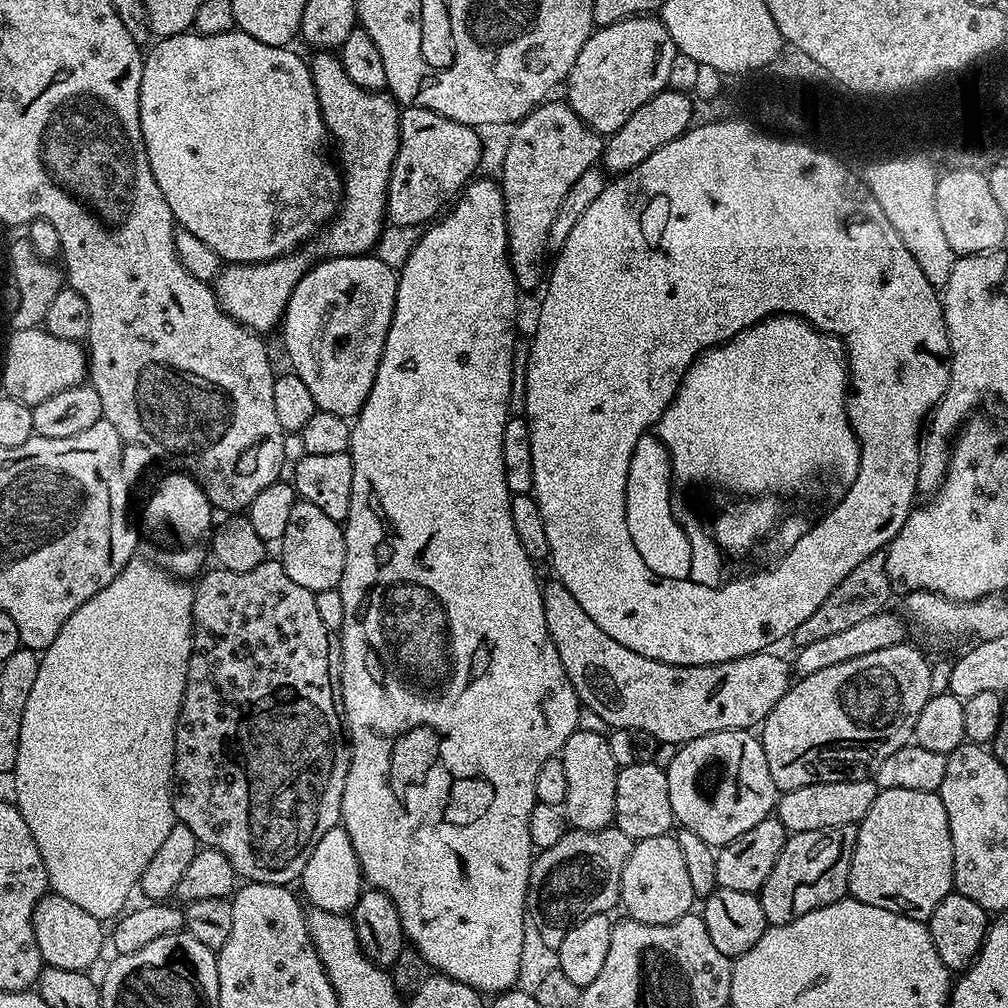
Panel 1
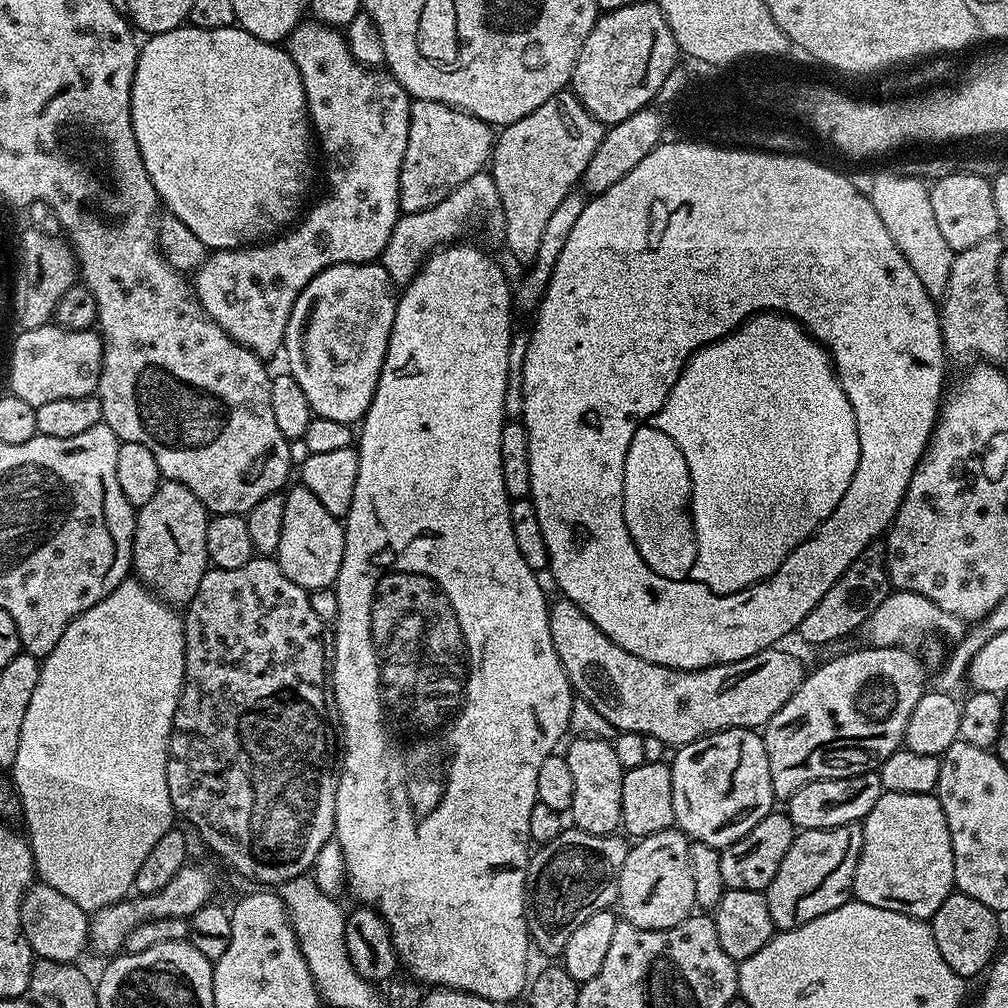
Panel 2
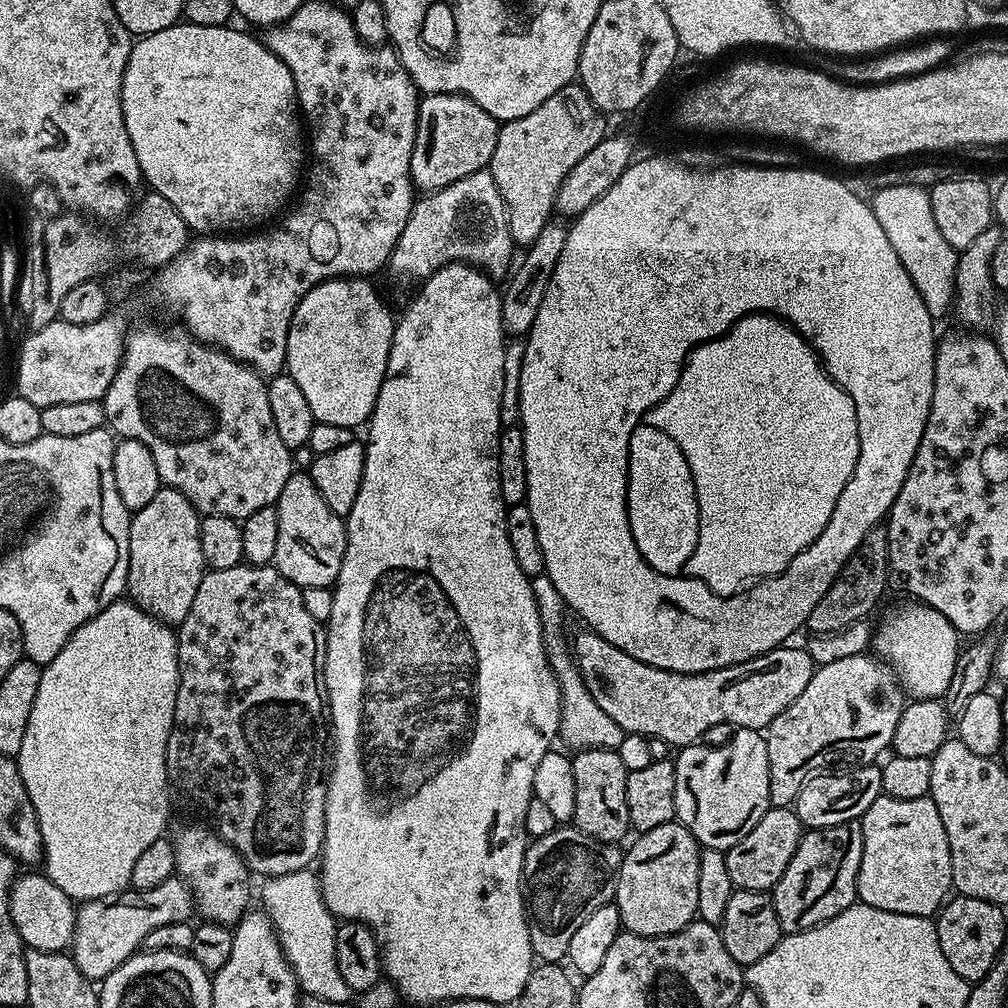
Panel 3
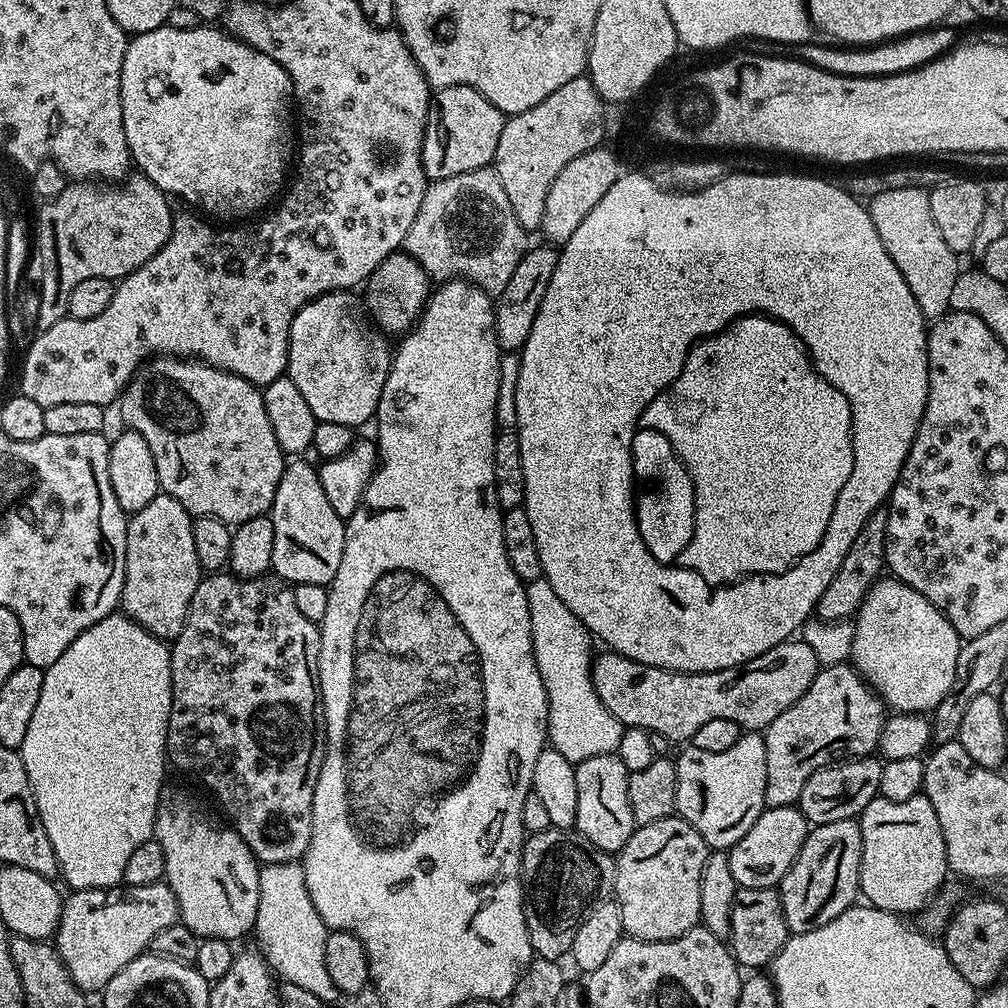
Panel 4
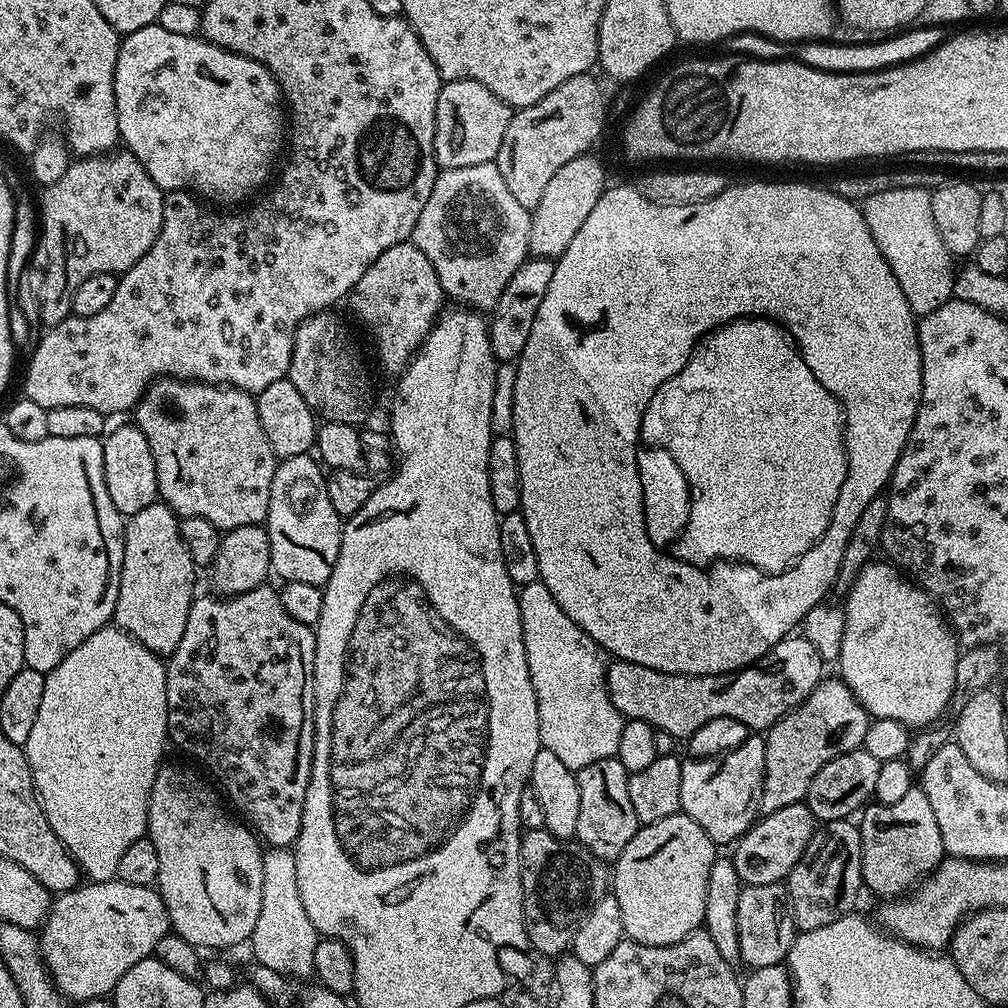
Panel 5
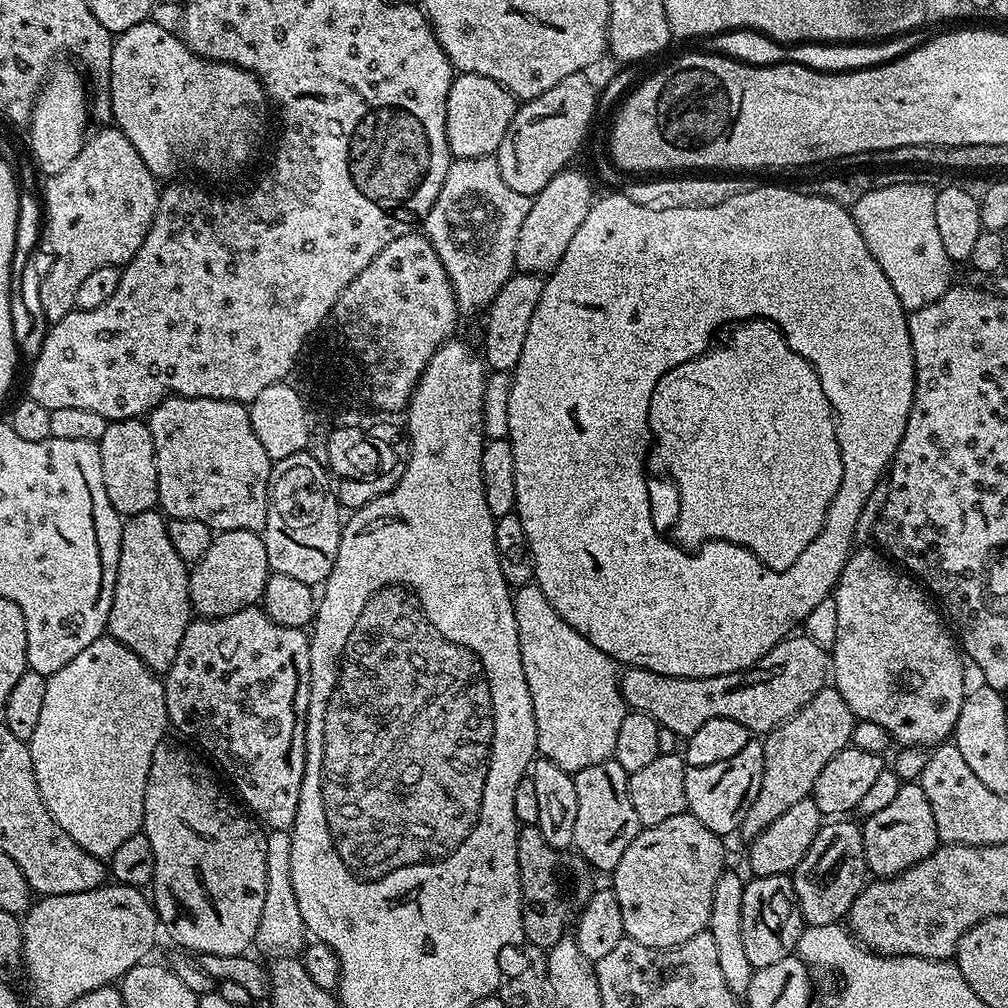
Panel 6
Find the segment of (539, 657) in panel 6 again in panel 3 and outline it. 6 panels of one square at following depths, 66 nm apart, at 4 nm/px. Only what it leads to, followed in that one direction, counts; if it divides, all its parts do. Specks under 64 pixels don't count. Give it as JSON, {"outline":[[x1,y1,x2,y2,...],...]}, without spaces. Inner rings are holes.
{"outline":[[538,575,531,579,535,601,538,602,540,621,544,626,544,648,547,650,548,661,552,672,559,682,560,688,560,735,574,750,586,748,610,748,616,750,625,738,625,732,591,697,582,682,580,671,577,670,575,657,567,641,562,636,562,624,566,605,564,599,554,588,554,582,545,575]]}

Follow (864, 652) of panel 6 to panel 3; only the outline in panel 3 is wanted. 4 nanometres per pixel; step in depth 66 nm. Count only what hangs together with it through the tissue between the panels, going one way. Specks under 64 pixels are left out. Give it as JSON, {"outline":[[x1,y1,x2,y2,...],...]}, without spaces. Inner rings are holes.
{"outline":[[908,603,912,604,898,605,880,625,875,625,870,648,885,664,892,665,901,687,912,700,935,700,943,697,950,678,954,678,954,666,962,651,962,636,929,604]]}

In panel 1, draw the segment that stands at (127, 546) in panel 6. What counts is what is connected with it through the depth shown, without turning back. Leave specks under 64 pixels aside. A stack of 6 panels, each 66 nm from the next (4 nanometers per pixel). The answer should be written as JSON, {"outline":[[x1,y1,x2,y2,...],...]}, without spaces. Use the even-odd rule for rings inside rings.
{"outline":[[183,470,162,477,160,485,154,488,147,493,148,501,144,504,144,532,156,547,155,563,177,578,195,577,205,567,204,559,207,561,210,556,214,527,212,503,206,498,200,483]]}

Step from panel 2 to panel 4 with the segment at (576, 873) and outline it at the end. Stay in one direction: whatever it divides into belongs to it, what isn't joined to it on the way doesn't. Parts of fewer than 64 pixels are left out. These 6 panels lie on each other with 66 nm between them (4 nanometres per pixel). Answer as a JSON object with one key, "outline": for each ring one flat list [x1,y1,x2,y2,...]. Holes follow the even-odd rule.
{"outline":[[550,827,525,839,520,882,524,885,524,917,533,953,541,960,559,961,560,956,571,953,574,934,584,917,613,895,616,856,598,850,575,830]]}

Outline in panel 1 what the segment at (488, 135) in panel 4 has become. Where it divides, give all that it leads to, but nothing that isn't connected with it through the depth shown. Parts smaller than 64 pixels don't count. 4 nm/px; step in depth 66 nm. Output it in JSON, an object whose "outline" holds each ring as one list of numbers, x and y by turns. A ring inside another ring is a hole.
{"outline":[[405,107,400,113,400,145,386,194,387,223,416,228,435,221,445,205,477,175,480,136,477,129,434,114,434,110]]}

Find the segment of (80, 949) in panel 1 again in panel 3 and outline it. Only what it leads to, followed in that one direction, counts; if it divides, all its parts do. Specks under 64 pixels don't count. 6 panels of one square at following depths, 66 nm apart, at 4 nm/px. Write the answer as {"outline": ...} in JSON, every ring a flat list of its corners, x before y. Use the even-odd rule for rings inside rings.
{"outline":[[36,870,25,872,28,872,25,876,24,873,17,875,8,892,10,918,18,934,28,948,47,952,65,951,72,943,77,905,66,894,62,894,62,890,58,890,58,886,54,886,47,876]]}

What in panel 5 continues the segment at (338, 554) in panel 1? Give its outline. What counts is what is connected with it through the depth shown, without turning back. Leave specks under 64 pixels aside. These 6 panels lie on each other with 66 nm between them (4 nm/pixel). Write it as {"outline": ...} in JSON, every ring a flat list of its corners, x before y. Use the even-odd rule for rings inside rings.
{"outline":[[315,455,295,456,286,458,277,463,274,470,274,482,270,482,270,510,266,521,268,537,270,538,270,558,272,559,272,572,281,576,281,581,287,582,310,582,311,584,325,585,334,570,334,562,338,562,338,550,340,549,340,533,342,531,342,518,334,510,334,505,330,503,330,490,328,489,328,478,321,461]]}

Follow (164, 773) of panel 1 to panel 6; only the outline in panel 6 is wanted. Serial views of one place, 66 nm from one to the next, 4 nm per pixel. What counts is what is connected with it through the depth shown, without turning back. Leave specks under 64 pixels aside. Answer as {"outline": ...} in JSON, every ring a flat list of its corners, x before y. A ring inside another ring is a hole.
{"outline":[[107,634,99,636,97,640,90,642,90,646,86,646,86,650,82,650,82,654,70,658,70,662,66,662,66,666,62,666,62,670,58,670,54,675,48,677,46,699,42,701,42,715,38,717,38,727,34,729,34,734,26,743,30,750,30,758,34,762,34,774,46,810,50,810,54,822,58,822,58,826,62,826,62,830,66,830,66,834,70,834,72,841,78,846,82,846,82,850,86,850,91,856,107,861,114,854,114,850,118,850,118,846,122,846,122,842,126,842,126,838,130,838,143,829,146,782,150,778,154,750,158,750,158,746,165,743,164,731,169,731,169,728,163,679,157,673,151,672,146,666,146,662,142,662,142,658,138,658,138,654,134,654,134,650,122,646,122,642,118,642,113,636]]}

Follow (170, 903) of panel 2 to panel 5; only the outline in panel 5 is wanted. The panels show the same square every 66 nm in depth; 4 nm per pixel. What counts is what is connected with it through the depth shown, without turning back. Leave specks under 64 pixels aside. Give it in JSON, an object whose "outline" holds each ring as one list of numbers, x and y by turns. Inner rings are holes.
{"outline":[[113,878,110,880,84,882,70,889,69,892,59,893,59,895,53,899,52,907,48,909,48,916,44,919,38,935,40,938,40,952,44,955,44,965,48,967,48,972,52,975,52,980,56,984,57,990,59,990,63,996,67,996,69,1001,79,1002,82,1000,98,1000,115,992,118,982,122,978,122,974,126,974,126,970,130,970,130,966,149,959,149,957,155,953,158,942,164,936,169,935,169,932,168,911,164,905,164,899,160,897,160,893,155,887,130,886,130,882,122,882,119,878]]}

